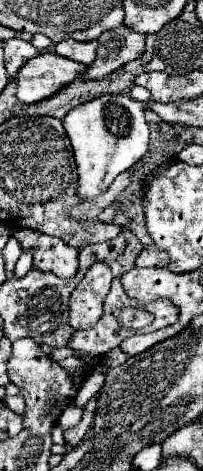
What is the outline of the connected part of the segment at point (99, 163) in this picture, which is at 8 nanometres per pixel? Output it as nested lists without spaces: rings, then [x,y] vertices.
[[[101,95],[73,107],[65,115],[63,127],[71,141],[77,163],[77,191],[81,199],[93,199],[105,191],[119,173],[133,167],[133,163],[145,155],[149,145],[149,127],[143,113],[145,105],[129,95]]]

